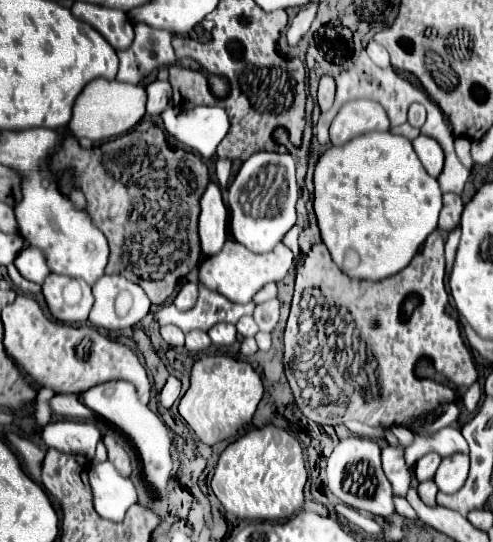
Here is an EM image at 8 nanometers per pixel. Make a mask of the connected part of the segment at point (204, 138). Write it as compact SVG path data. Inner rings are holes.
M169 107L161 113L165 129L181 143L197 151L203 159L215 155L217 145L229 131L229 119L221 107L195 107L179 111Z

